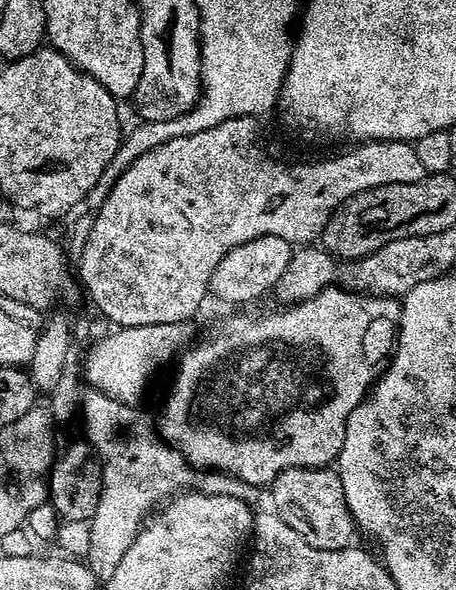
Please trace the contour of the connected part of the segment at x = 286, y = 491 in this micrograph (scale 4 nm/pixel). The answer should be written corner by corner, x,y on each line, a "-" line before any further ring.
329,466
289,467
273,480
269,491
273,496
274,511
308,545
321,550
341,550
356,545
357,527
349,512
349,507
346,506
343,482
336,469

